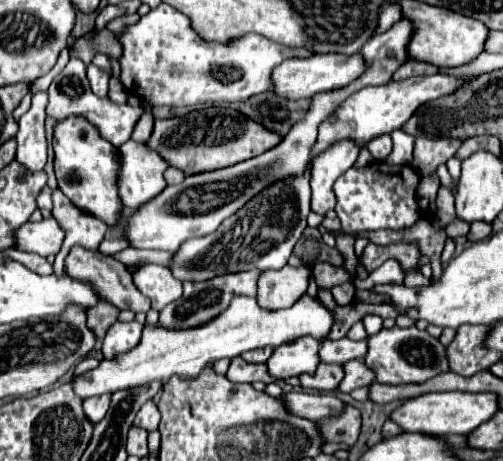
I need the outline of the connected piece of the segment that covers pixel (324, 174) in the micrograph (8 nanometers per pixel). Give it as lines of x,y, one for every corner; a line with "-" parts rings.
337,140
331,144
327,152
321,152
313,160
311,172
311,210
319,214
327,214
335,208
335,194
333,184
347,168
351,168
361,152
361,146
355,140

